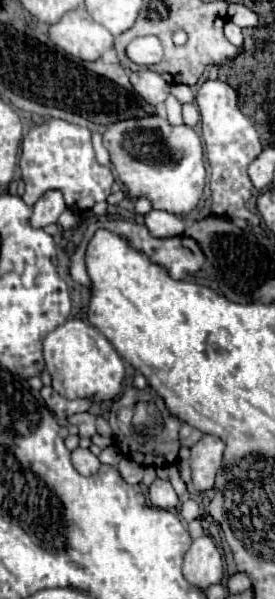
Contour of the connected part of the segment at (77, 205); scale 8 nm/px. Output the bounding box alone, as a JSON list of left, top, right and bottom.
[20,118,114,212]

